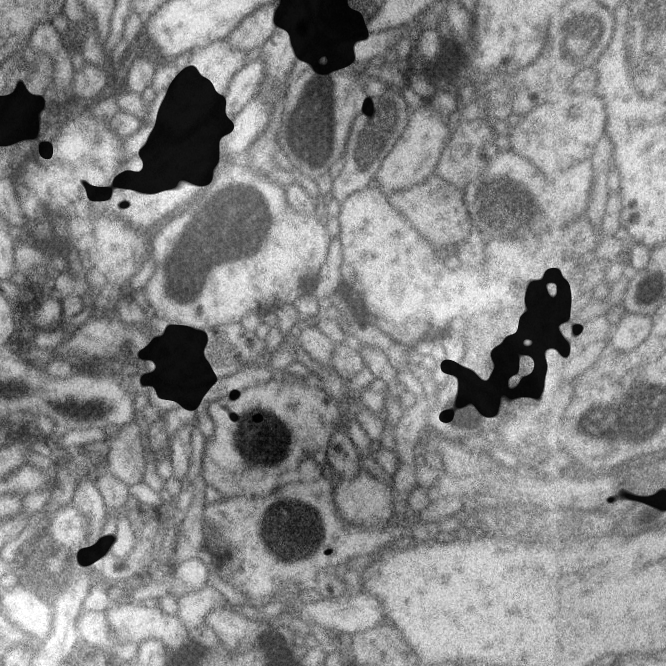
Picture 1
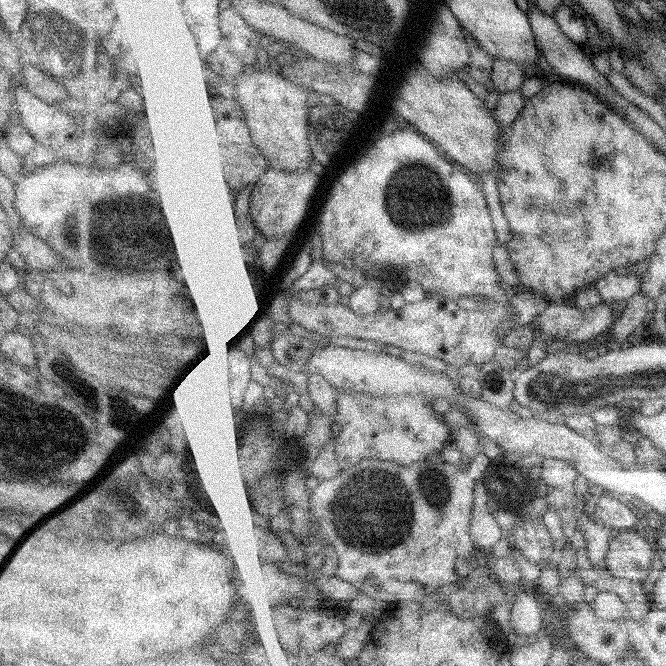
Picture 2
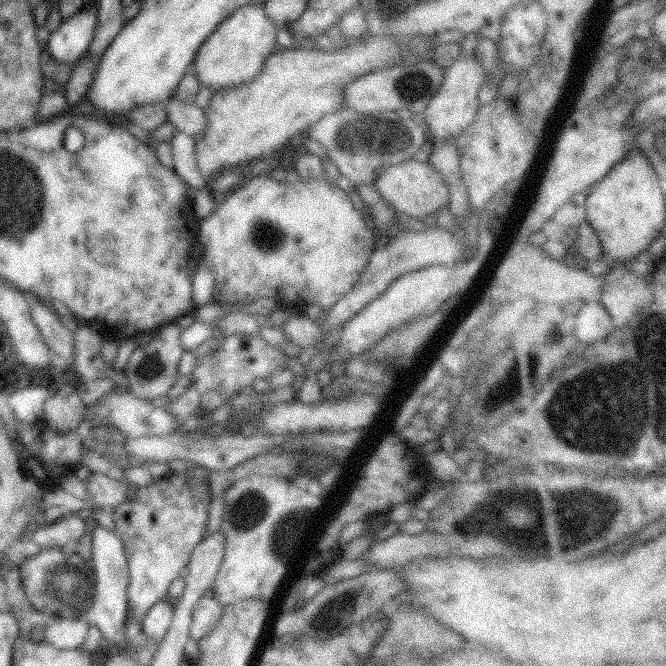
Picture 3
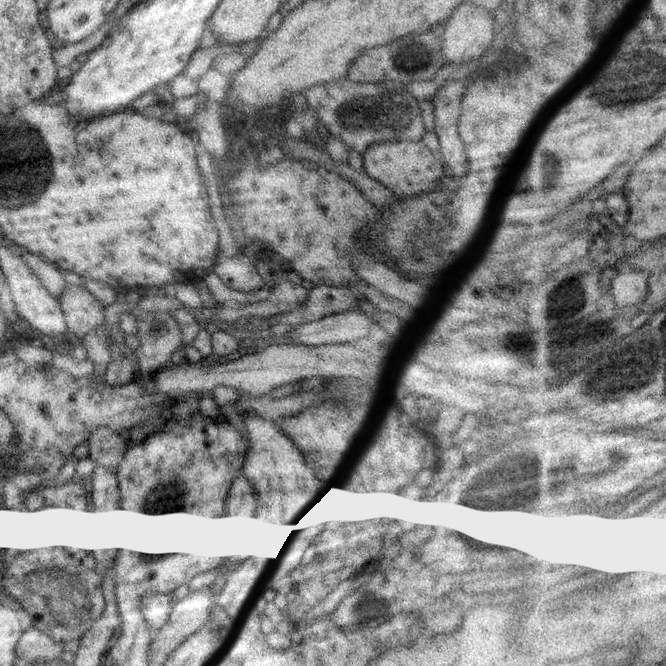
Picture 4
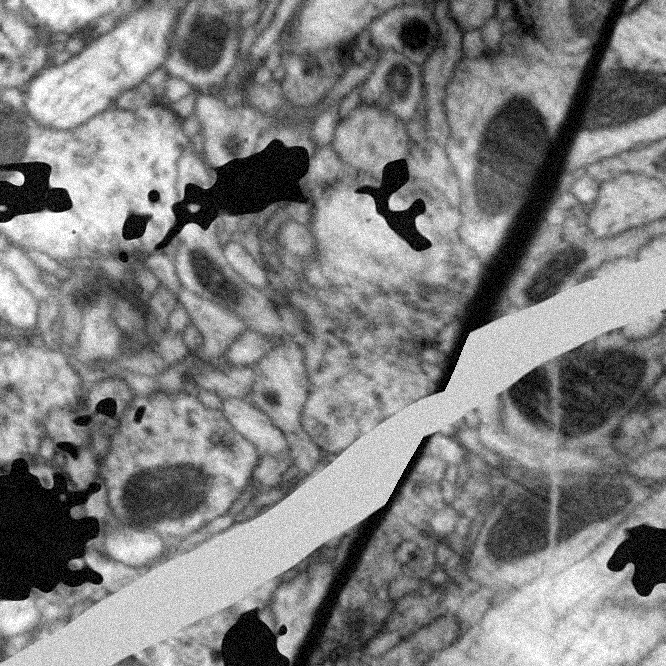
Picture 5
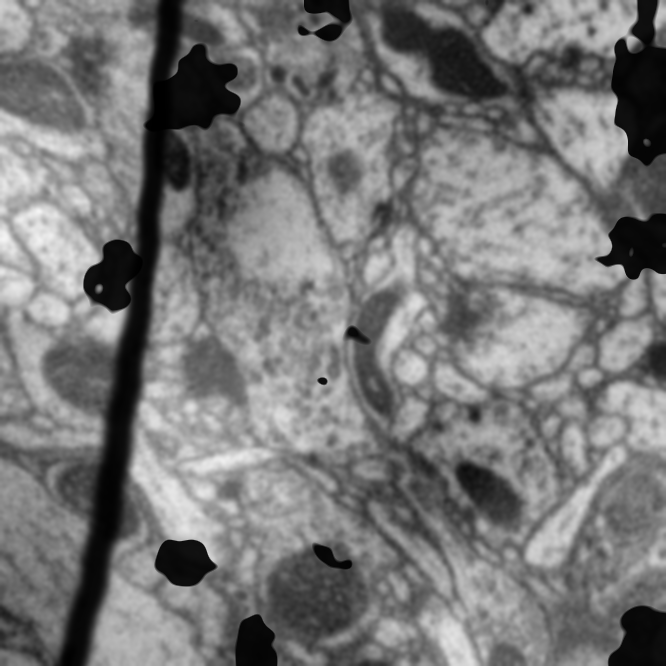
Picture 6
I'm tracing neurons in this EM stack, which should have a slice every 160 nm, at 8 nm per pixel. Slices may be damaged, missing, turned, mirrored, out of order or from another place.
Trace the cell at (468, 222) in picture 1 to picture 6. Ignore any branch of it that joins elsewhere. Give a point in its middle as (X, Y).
(273, 128)

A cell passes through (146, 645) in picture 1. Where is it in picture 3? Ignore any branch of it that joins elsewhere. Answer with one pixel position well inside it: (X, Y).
(155, 625)

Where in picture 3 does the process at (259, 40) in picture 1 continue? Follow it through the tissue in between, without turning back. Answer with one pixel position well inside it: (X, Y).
(288, 3)

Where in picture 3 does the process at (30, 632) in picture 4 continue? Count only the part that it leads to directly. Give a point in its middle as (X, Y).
(70, 633)

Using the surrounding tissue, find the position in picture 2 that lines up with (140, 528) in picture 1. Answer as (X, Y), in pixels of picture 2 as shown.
(530, 515)

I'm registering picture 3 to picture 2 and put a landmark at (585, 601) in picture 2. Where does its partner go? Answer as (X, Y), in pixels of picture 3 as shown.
(105, 626)

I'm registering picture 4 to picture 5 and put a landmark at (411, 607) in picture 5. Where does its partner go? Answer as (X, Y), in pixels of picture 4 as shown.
(382, 580)

